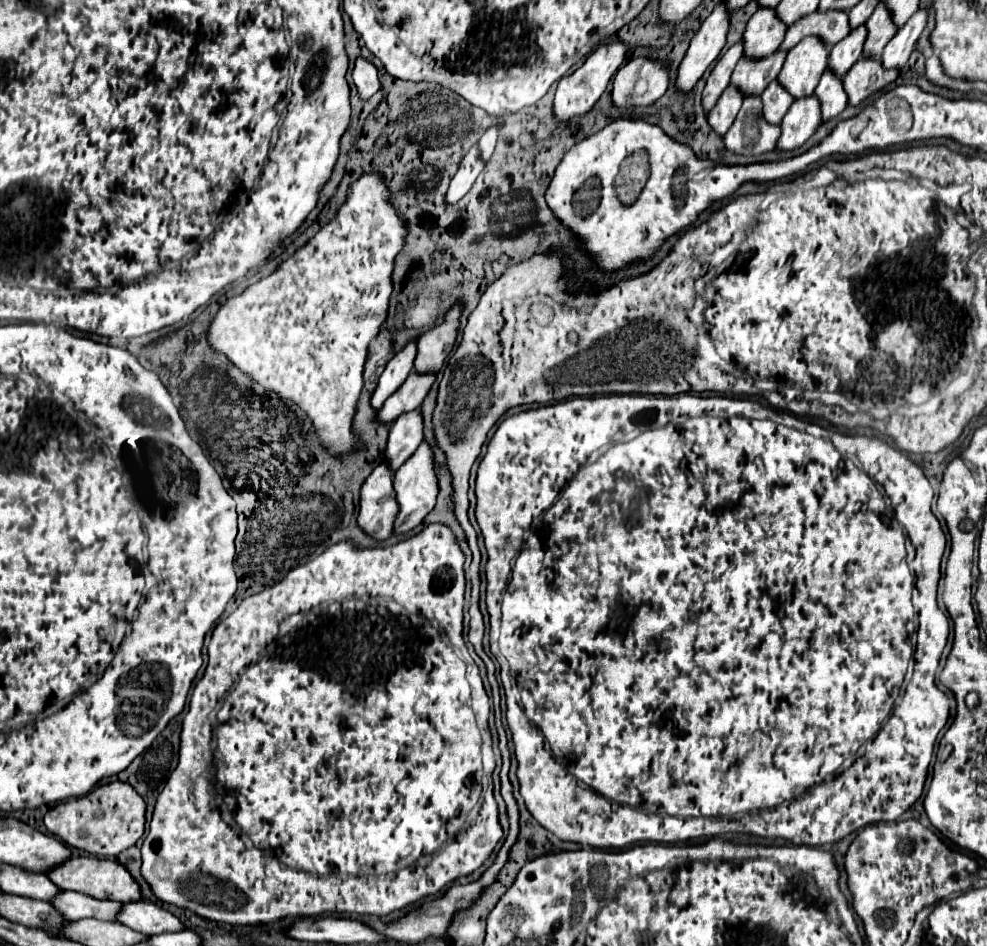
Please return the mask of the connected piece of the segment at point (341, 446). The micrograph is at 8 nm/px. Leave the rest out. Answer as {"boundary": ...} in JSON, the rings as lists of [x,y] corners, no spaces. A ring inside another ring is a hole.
{"boundary":[[[364,174],[358,182],[352,184],[352,190],[350,190],[350,196],[348,200],[340,206],[338,214],[306,244],[302,246],[296,254],[292,254],[286,262],[280,264],[280,268],[270,274],[268,278],[260,280],[258,284],[252,284],[250,288],[246,288],[240,296],[228,300],[220,312],[216,314],[212,326],[210,326],[210,332],[208,332],[208,342],[210,346],[216,350],[216,352],[222,352],[222,354],[228,354],[228,358],[240,368],[244,370],[246,374],[250,374],[258,384],[262,384],[264,388],[270,388],[272,392],[276,392],[282,400],[290,400],[294,404],[298,404],[312,420],[314,420],[314,426],[316,426],[316,434],[320,436],[320,442],[324,446],[328,446],[328,450],[338,456],[338,454],[346,454],[354,448],[358,448],[356,444],[356,438],[354,438],[354,432],[352,432],[352,416],[354,416],[354,406],[358,402],[358,396],[360,396],[360,390],[362,390],[362,370],[364,370],[364,362],[366,362],[366,354],[368,354],[368,344],[370,340],[378,334],[382,322],[386,320],[386,310],[388,310],[388,298],[392,294],[392,282],[390,282],[390,272],[392,272],[392,264],[394,264],[394,258],[398,254],[398,250],[404,248],[404,236],[406,236],[406,224],[398,218],[398,212],[396,208],[392,206],[390,202],[390,194],[386,190],[386,184],[382,182],[382,178],[378,174]],[[332,338],[344,338],[344,348],[336,348],[336,342],[334,342],[334,348],[332,348]]]}

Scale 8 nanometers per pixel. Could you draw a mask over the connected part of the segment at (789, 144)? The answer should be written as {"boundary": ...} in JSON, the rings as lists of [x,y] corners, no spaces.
{"boundary":[[[814,96],[794,100],[786,118],[780,124],[780,138],[776,142],[776,150],[790,152],[804,146],[804,142],[816,132],[818,126],[818,102],[814,102]]]}

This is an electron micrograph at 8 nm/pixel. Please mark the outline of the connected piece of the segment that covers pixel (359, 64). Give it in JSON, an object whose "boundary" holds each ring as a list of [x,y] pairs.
{"boundary":[[[358,56],[354,70],[352,70],[352,80],[360,92],[362,98],[370,98],[374,92],[380,90],[380,80],[378,80],[378,70],[372,62],[364,60]]]}

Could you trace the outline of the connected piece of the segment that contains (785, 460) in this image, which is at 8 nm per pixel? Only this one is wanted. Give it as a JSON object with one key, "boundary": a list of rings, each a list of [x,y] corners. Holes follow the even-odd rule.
{"boundary":[[[682,393],[682,394],[678,394],[678,395],[673,395],[673,396],[664,396],[664,395],[642,395],[642,394],[609,394],[609,395],[602,395],[602,396],[601,396],[601,395],[600,395],[600,396],[598,396],[598,398],[570,398],[570,400],[562,400],[562,402],[554,402],[554,404],[548,404],[548,406],[540,406],[540,408],[534,408],[534,410],[528,410],[528,412],[520,412],[520,414],[514,414],[514,416],[510,416],[510,418],[506,418],[506,420],[504,420],[504,422],[502,422],[502,424],[500,424],[500,426],[498,426],[498,430],[496,430],[496,432],[494,432],[494,436],[492,436],[492,440],[490,440],[490,442],[488,442],[488,452],[486,452],[486,456],[484,456],[484,458],[482,458],[482,462],[480,462],[480,466],[478,466],[478,476],[476,476],[476,522],[478,522],[478,526],[480,526],[480,532],[482,532],[482,538],[484,538],[484,546],[486,546],[486,552],[488,552],[488,562],[486,562],[486,606],[488,606],[488,614],[489,614],[489,615],[490,615],[490,639],[489,639],[489,642],[490,642],[490,650],[491,650],[491,651],[492,651],[492,654],[494,654],[494,656],[496,656],[496,660],[498,660],[498,662],[500,662],[500,668],[502,668],[502,670],[500,670],[500,680],[502,680],[502,686],[504,686],[504,692],[506,692],[506,706],[508,706],[508,710],[506,710],[506,720],[508,720],[508,728],[510,728],[510,732],[512,732],[512,744],[514,744],[514,756],[516,756],[516,760],[518,760],[518,770],[516,770],[516,776],[518,776],[518,782],[520,782],[520,794],[522,794],[522,798],[524,798],[524,802],[526,802],[526,808],[528,808],[528,812],[530,812],[530,814],[532,814],[532,816],[534,816],[534,818],[536,818],[536,820],[538,820],[538,822],[540,822],[540,824],[542,824],[542,826],[544,826],[544,828],[546,828],[546,830],[550,830],[550,832],[552,832],[552,834],[556,834],[556,836],[558,836],[558,838],[560,838],[560,840],[570,840],[570,842],[576,842],[576,844],[590,844],[590,846],[592,846],[592,848],[626,848],[626,846],[632,846],[632,842],[664,842],[664,844],[678,844],[678,842],[686,842],[686,840],[698,840],[698,838],[714,838],[714,836],[724,836],[724,834],[728,834],[728,832],[742,832],[742,834],[752,834],[752,836],[758,836],[758,838],[764,838],[764,840],[774,840],[774,838],[784,838],[784,840],[790,840],[790,842],[794,842],[794,844],[802,844],[802,846],[822,846],[822,844],[832,844],[832,842],[838,842],[838,840],[842,840],[842,838],[844,838],[844,836],[848,836],[848,834],[852,834],[852,832],[854,832],[854,831],[857,831],[857,830],[859,830],[859,829],[861,829],[861,828],[863,828],[863,827],[865,827],[865,826],[868,826],[868,824],[876,824],[876,822],[892,822],[892,821],[896,821],[896,820],[897,820],[897,819],[898,819],[898,818],[899,818],[899,817],[900,817],[900,816],[902,816],[902,814],[904,814],[904,812],[906,812],[906,810],[908,810],[908,808],[910,808],[910,806],[912,806],[912,804],[914,804],[914,802],[916,802],[916,800],[918,800],[918,798],[920,798],[920,794],[922,794],[922,790],[924,790],[924,782],[926,782],[926,774],[928,774],[928,766],[930,766],[930,760],[932,760],[932,752],[934,752],[934,744],[936,744],[936,738],[938,738],[938,734],[940,734],[940,730],[942,730],[942,728],[944,728],[944,724],[946,724],[946,720],[948,720],[948,717],[949,717],[949,711],[950,711],[950,707],[951,707],[951,699],[950,699],[950,697],[949,697],[949,695],[948,695],[948,694],[946,694],[946,693],[944,693],[944,692],[942,692],[942,690],[938,690],[938,688],[936,688],[936,684],[934,684],[934,676],[936,676],[936,670],[938,670],[938,667],[939,667],[939,660],[940,660],[940,654],[942,654],[942,650],[944,650],[944,646],[946,646],[946,640],[948,640],[948,618],[946,618],[946,616],[944,616],[944,612],[942,612],[942,610],[940,610],[940,608],[938,608],[938,604],[936,604],[936,590],[938,590],[938,580],[940,580],[940,560],[942,560],[942,554],[944,554],[944,548],[946,548],[946,536],[944,536],[944,532],[942,532],[942,528],[940,528],[940,522],[938,522],[938,520],[936,520],[936,516],[934,516],[934,514],[932,514],[932,498],[934,498],[934,490],[932,490],[932,486],[930,486],[930,482],[928,482],[928,480],[926,480],[926,476],[924,476],[924,472],[922,472],[922,468],[920,468],[920,465],[918,465],[918,464],[914,464],[914,462],[913,462],[913,461],[912,461],[912,460],[911,460],[911,459],[910,459],[910,457],[909,457],[909,455],[911,455],[911,454],[910,454],[910,453],[909,453],[909,452],[906,452],[906,451],[904,451],[904,450],[901,450],[901,449],[899,449],[899,448],[898,448],[898,447],[897,447],[897,446],[895,446],[895,444],[894,444],[894,442],[893,442],[893,440],[892,440],[892,439],[891,439],[891,438],[874,438],[874,436],[866,436],[866,434],[854,434],[854,436],[852,436],[852,434],[842,434],[842,432],[840,432],[840,431],[838,431],[838,430],[836,430],[836,429],[833,429],[833,428],[830,428],[830,429],[829,429],[829,428],[824,428],[824,427],[821,427],[821,426],[820,426],[820,425],[818,425],[818,424],[816,424],[816,423],[813,423],[813,422],[811,422],[811,421],[809,421],[809,420],[807,420],[807,419],[804,419],[804,418],[802,418],[802,417],[799,417],[799,416],[796,416],[796,415],[794,415],[794,414],[791,414],[791,413],[790,413],[790,414],[789,414],[789,412],[785,412],[785,411],[780,411],[780,410],[777,410],[777,409],[775,409],[775,411],[774,411],[774,410],[773,410],[773,409],[772,409],[772,408],[771,408],[771,407],[769,407],[769,406],[767,406],[767,409],[766,409],[766,407],[765,407],[765,406],[764,406],[764,405],[762,405],[762,404],[760,404],[760,403],[758,403],[758,402],[755,402],[755,401],[752,401],[752,400],[750,400],[750,399],[743,399],[743,400],[734,400],[734,399],[736,399],[736,398],[730,398],[730,397],[722,397],[722,396],[712,396],[712,397],[709,397],[709,398],[708,398],[708,397],[700,397],[700,396],[697,396],[697,395],[692,395],[692,393]],[[610,442],[616,442],[616,444],[614,444],[614,446],[610,446],[610,448],[608,448],[608,450],[606,450],[606,452],[604,452],[604,454],[600,454],[600,456],[598,456],[598,458],[596,458],[596,460],[594,460],[594,462],[592,462],[592,464],[588,464],[588,458],[590,458],[590,456],[592,456],[592,454],[594,454],[594,452],[596,452],[596,450],[602,450],[602,448],[604,448],[604,446],[608,446],[608,444],[610,444]],[[516,554],[518,554],[518,560],[516,560],[516,562],[518,562],[518,564],[514,564],[514,578],[510,578],[510,575],[511,575],[511,562],[512,562],[512,558],[514,558],[514,556],[516,556]],[[852,584],[854,584],[854,588],[856,588],[856,590],[858,590],[858,592],[860,592],[860,594],[858,594],[858,592],[856,592],[856,594],[854,594],[854,592],[850,592],[850,590],[852,590],[852,588],[848,588],[848,586],[852,586]],[[501,616],[502,616],[502,642],[500,642],[500,652],[502,652],[502,654],[504,654],[504,658],[506,658],[506,660],[508,660],[508,664],[510,664],[510,670],[512,670],[512,674],[510,674],[510,672],[506,672],[506,662],[502,662],[502,654],[499,654],[499,650],[498,650],[498,649],[499,649],[499,647],[498,647],[498,640],[499,640],[499,636],[500,636],[500,626],[501,626]],[[912,632],[914,632],[914,636],[916,636],[916,644],[914,644],[914,648],[913,648],[913,646],[912,646],[912,645],[911,645],[911,643],[910,643],[910,634],[912,634]],[[913,659],[914,659],[914,676],[912,676],[912,680],[910,680],[910,682],[908,682],[908,686],[906,686],[906,689],[905,689],[905,690],[904,690],[904,691],[903,691],[903,692],[902,692],[902,693],[901,693],[901,695],[900,695],[900,696],[899,696],[899,697],[898,697],[898,694],[900,694],[900,688],[902,688],[902,682],[904,682],[904,674],[906,674],[906,670],[908,670],[908,662],[910,662],[910,660],[913,660]],[[596,794],[600,794],[600,796],[606,796],[606,798],[608,798],[608,800],[596,800]]]}

